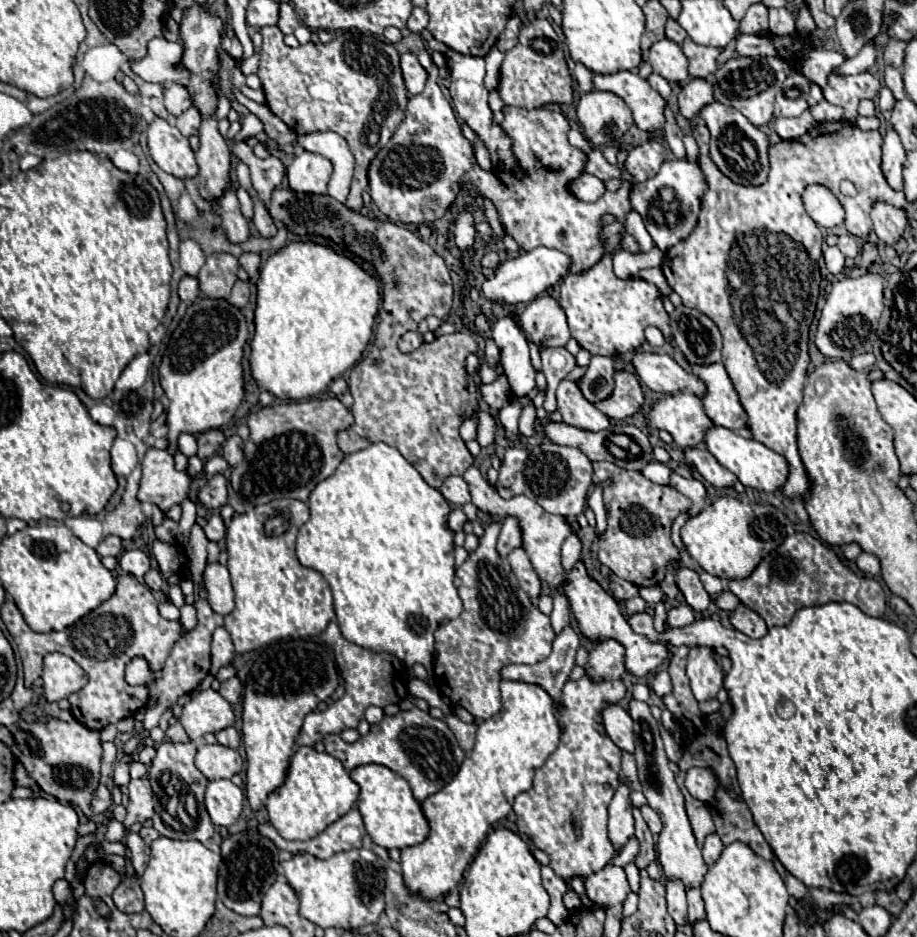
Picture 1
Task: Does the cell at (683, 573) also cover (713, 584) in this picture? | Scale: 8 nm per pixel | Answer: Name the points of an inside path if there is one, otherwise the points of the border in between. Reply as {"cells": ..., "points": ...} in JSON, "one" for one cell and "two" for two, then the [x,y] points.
{"cells":"two","points":[[698,570],[698,572],[701,574],[701,579],[704,583],[706,592],[708,592],[712,600]]}

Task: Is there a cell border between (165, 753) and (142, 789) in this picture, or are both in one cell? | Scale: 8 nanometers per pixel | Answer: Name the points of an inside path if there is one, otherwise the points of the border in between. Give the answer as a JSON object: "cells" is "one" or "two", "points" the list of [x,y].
{"cells":"two","points":[[147,776],[150,779],[150,782],[152,783],[152,790],[155,794],[156,801],[155,816],[152,819]]}

